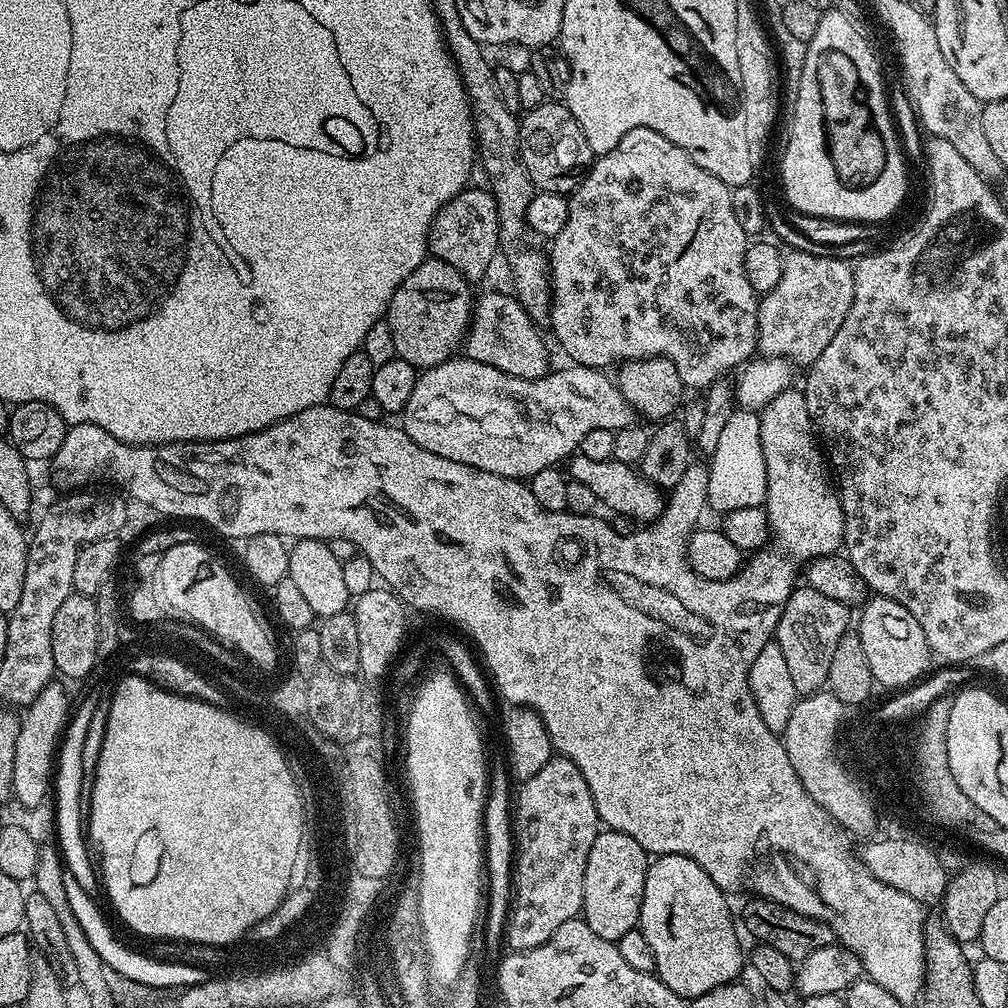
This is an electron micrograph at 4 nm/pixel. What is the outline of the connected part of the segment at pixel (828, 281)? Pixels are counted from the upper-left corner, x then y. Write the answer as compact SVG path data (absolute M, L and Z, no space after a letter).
M789 251L784 256L782 278L778 278L778 286L774 290L763 293L759 297L758 330L756 331L756 347L764 356L780 356L783 360L792 361L793 365L810 366L830 346L830 338L838 334L838 326L846 318L850 310L850 302L854 302L853 265L847 260L834 258L818 258L814 254Z

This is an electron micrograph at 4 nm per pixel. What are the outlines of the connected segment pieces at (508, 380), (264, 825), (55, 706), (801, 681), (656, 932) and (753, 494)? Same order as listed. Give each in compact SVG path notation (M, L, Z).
M449 358L438 366L423 369L417 375L410 402L406 402L402 413L403 419L408 419L408 436L414 438L418 446L430 450L430 454L442 454L442 458L511 480L524 480L538 474L538 470L557 467L579 449L582 438L586 438L590 430L616 432L634 422L630 402L622 398L620 388L607 371L574 363L567 367L549 371L540 380L514 378L494 366L467 358Z
M129 674L117 688L111 689L112 701L110 702L110 714L106 722L106 734L102 738L102 750L98 758L98 766L96 767L96 777L94 778L94 786L92 787L92 803L86 813L86 828L90 833L91 843L100 851L100 860L98 856L98 868L102 873L102 888L108 891L108 900L116 907L116 912L143 938L159 938L162 940L193 940L199 944L214 944L217 946L225 946L224 944L232 944L236 939L247 937L247 928L254 926L255 920L260 920L260 916L264 916L264 912L272 912L272 908L276 908L276 900L280 900L280 892L284 892L284 884L288 884L288 872L292 872L292 859L296 856L298 849L305 843L304 840L304 814L306 815L306 807L304 800L300 794L300 788L296 783L296 776L292 772L292 765L289 757L286 755L285 749L280 748L272 741L272 736L268 732L263 732L262 727L253 724L251 728L246 726L248 720L240 718L237 720L234 716L227 716L224 712L217 708L217 705L207 704L205 708L196 708L196 700L192 700L188 696L175 696L174 693L166 691L164 688L156 690L147 689L148 682L135 674Z
M59 682L47 684L42 694L38 694L38 698L34 698L34 702L23 709L14 759L13 794L16 804L36 808L47 796L49 799L54 784L54 761L69 719L68 692Z
M807 586L797 587L786 602L782 618L776 627L774 643L782 646L790 679L801 697L821 691L827 685L834 650L838 642L842 642L842 638L850 632L848 612L849 605L834 602L834 598L826 598L826 594L818 594L818 590Z
M656 856L649 863L638 927L646 942L650 942L656 963L655 975L670 986L674 994L683 996L685 1001L691 1002L718 986L733 983L745 971L746 956L740 953L740 940L736 937L736 924L732 921L728 900L729 897L714 882L714 878L710 878L710 874L706 874L706 870L702 870L702 866L698 866L698 862L689 856Z
M752 410L733 411L722 429L718 450L710 457L708 469L708 508L717 514L739 508L759 508L767 498L767 466L759 440L759 415Z

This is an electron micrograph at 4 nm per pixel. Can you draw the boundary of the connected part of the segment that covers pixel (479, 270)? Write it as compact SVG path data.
M469 186L458 193L434 218L428 231L428 251L433 257L458 270L469 282L478 282L483 278L490 258L501 251L499 210L487 187Z

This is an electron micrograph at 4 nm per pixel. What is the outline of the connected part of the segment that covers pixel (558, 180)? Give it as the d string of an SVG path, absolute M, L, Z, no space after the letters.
M545 102L527 109L519 117L519 123L521 160L535 187L542 192L573 192L591 168L594 154L567 103Z

